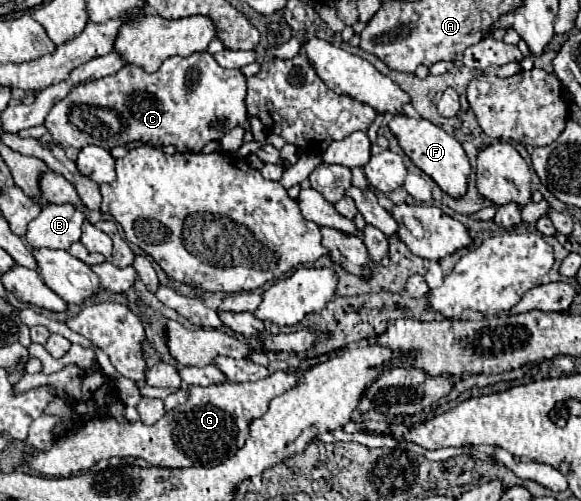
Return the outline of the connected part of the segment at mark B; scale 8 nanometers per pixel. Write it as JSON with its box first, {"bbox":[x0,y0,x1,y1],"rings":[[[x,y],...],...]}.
{"bbox":[25,204,85,250],"rings":[[[49,204],[35,220],[29,222],[29,230],[25,234],[27,246],[69,250],[69,246],[79,240],[83,222],[85,212],[73,204]]]}

